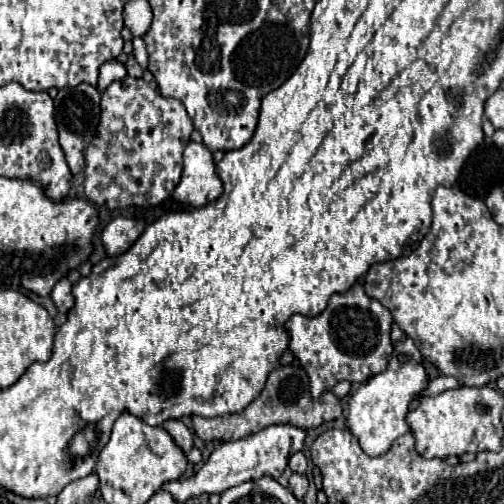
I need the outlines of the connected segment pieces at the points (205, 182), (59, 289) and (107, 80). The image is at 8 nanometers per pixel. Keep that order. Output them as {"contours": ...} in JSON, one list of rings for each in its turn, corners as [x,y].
{"contours":[[[[190,142],[184,150],[182,180],[174,190],[174,200],[202,208],[222,194],[222,182],[216,176],[212,152],[204,144]]],[[[68,278],[58,280],[58,284],[54,284],[54,288],[52,288],[50,296],[52,296],[58,312],[62,312],[62,314],[66,314],[74,306],[74,296],[70,290],[72,290],[72,284],[68,282]]],[[[108,60],[106,64],[102,64],[100,68],[100,78],[98,78],[98,90],[104,92],[114,80],[122,80],[126,76],[126,66],[118,60]]]]}

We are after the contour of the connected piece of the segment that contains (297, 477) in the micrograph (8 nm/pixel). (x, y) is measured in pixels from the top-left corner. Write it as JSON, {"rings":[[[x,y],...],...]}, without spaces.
{"rings":[[[292,474],[290,476],[290,490],[298,500],[302,500],[308,490],[308,478],[304,474]]]}

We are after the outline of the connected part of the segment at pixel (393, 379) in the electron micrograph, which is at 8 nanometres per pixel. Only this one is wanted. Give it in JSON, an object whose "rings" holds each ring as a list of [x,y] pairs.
{"rings":[[[404,338],[394,344],[394,352],[390,356],[388,368],[384,372],[372,376],[364,384],[360,384],[360,388],[350,394],[346,428],[352,436],[358,438],[360,448],[368,456],[372,456],[372,458],[382,456],[396,438],[404,436],[410,430],[410,426],[404,420],[408,414],[408,404],[428,384],[428,376],[426,376],[422,362],[424,362],[424,358],[422,358],[418,346],[410,338]]]}

